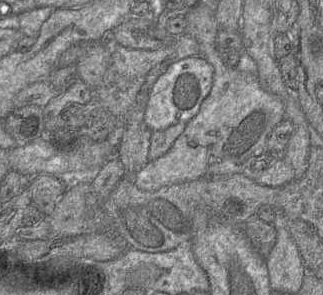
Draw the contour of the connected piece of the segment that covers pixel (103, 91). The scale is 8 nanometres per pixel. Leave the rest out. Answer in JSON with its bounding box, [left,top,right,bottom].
[93,32,199,149]

